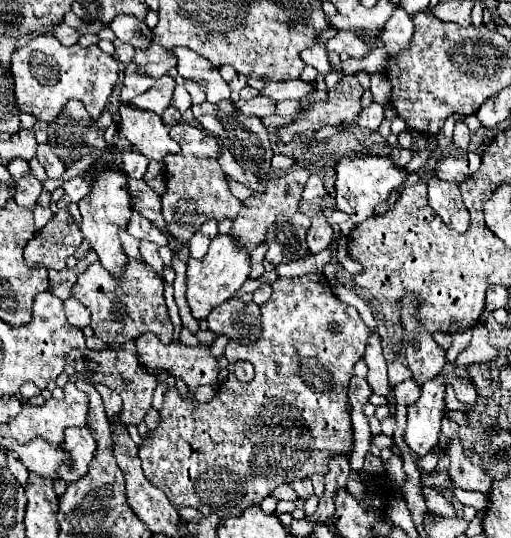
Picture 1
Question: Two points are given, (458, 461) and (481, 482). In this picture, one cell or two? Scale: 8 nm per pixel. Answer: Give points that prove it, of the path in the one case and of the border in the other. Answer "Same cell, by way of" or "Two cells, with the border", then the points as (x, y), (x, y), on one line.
Same cell, by way of (465, 464)

